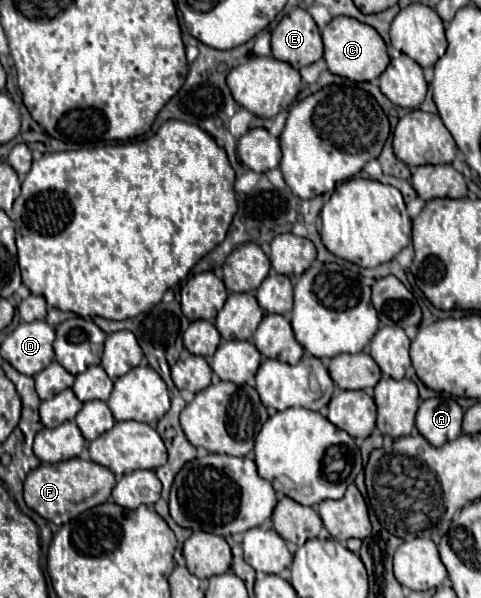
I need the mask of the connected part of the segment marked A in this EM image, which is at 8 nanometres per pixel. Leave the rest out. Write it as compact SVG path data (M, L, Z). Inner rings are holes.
M428 398L416 412L416 428L432 446L442 446L462 434L462 416L454 398Z

